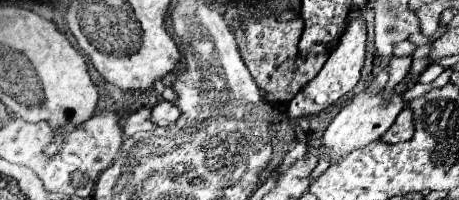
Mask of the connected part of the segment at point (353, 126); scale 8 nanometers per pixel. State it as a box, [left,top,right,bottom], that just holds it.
[315,90,403,164]

